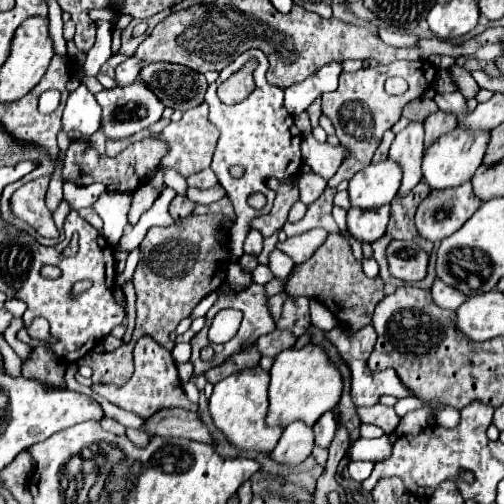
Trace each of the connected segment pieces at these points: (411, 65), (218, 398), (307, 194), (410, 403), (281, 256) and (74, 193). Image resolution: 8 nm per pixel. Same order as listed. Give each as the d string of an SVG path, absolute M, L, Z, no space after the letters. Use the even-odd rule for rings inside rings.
M394 61L388 65L378 65L376 69L370 67L340 75L340 87L334 93L322 95L322 111L326 117L332 119L340 143L346 143L346 147L350 147L350 159L342 163L338 173L328 181L328 187L338 187L340 181L348 181L354 173L372 163L374 151L378 149L384 131L388 131L400 119L400 111L406 103L426 91L434 77L434 67L428 61ZM392 75L400 75L408 81L410 89L404 95L388 95L384 91L384 81Z
M260 365L254 369L244 367L238 373L222 379L218 385L214 385L214 393L210 397L210 413L218 429L230 439L232 445L240 449L256 449L262 453L268 453L276 447L282 427L268 427L266 425L266 413L268 413L268 381L270 375Z
M314 171L304 173L304 175L300 175L300 177L298 177L300 201L302 201L302 203L306 203L306 205L314 203L314 201L322 195L324 187L326 187L326 181L324 181L320 175L316 175Z
M406 397L406 399L400 399L394 409L396 409L398 417L404 417L408 411L414 411L414 409L418 409L418 407L422 407L422 401L418 401L418 399L414 399L414 397Z
M274 249L274 251L270 253L270 263L268 263L268 267L272 269L272 273L274 273L278 279L284 279L284 277L290 275L290 271L292 271L292 267L294 267L294 261L292 261L286 253Z
M64 183L64 199L70 203L72 209L91 207L105 190L101 183L94 183L88 187L76 187L72 183Z

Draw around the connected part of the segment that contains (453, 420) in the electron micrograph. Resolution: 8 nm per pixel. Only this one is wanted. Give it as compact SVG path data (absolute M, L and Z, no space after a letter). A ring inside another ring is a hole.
M440 407L438 409L438 413L436 413L436 417L440 419L440 425L442 427L446 427L446 429L452 429L452 427L456 427L458 425L458 421L460 421L460 413L458 411L454 411L452 407Z

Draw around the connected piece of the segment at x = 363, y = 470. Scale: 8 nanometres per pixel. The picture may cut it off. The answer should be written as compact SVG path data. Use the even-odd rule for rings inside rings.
M354 461L354 463L350 463L350 477L354 481L362 483L362 481L366 481L370 477L372 469L374 469L372 461L360 461L360 463Z

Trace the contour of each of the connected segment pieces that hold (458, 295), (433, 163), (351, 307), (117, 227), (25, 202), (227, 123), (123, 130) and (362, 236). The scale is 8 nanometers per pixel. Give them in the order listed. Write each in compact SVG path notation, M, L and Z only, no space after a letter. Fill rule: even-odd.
M436 279L436 283L430 289L430 293L434 297L434 303L440 305L440 307L444 307L444 309L458 309L468 299L468 295L464 295L462 291L454 289L454 287L446 285L446 283L442 283L442 279Z
M456 127L436 139L424 153L424 179L430 185L430 189L446 189L446 187L458 187L466 181L470 181L476 173L476 169L482 165L486 147L490 141L490 131L468 131L462 127Z
M328 235L326 243L322 243L306 263L294 267L294 275L288 279L286 293L294 297L306 295L310 299L318 299L340 323L344 323L350 331L356 331L372 321L374 307L384 299L384 281L380 277L368 279L360 261L354 259L348 243L340 235Z
M102 195L94 203L94 211L102 217L104 231L108 231L108 235L104 235L104 239L112 247L120 241L122 231L128 223L126 215L130 209L130 201L132 201L132 195Z
M38 177L38 179L22 185L12 195L10 205L12 205L14 215L20 217L22 221L30 223L36 229L38 235L42 235L42 237L58 237L58 229L54 225L52 211L44 203L48 183L50 183L48 177Z
M250 49L250 51L242 53L230 67L226 67L220 73L218 81L212 83L206 93L206 103L210 107L210 121L220 129L220 139L218 139L216 153L212 159L212 171L216 173L218 183L226 189L226 195L234 203L234 211L236 211L236 225L230 229L230 259L232 261L238 261L242 257L242 243L248 235L250 219L254 219L258 215L266 215L266 211L270 211L270 207L272 207L276 193L266 187L266 179L276 177L282 183L288 177L296 177L302 167L302 153L300 153L302 133L296 129L292 115L284 107L284 89L270 85L264 77L266 71L268 71L266 55L258 49ZM248 59L256 59L256 63L258 63L254 69L254 83L256 83L254 91L244 101L240 101L236 105L224 105L216 95L218 85L224 83L232 73L242 69ZM232 165L242 165L246 169L242 179L230 177L228 169ZM290 165L292 165L292 173L288 173ZM258 191L266 195L266 205L262 211L252 209L246 201L250 193L258 193Z
M134 81L132 85L116 85L114 89L104 89L96 95L98 103L102 105L102 131L110 139L122 139L128 135L134 135L142 129L148 129L152 123L156 123L162 117L164 105L162 101L142 83Z
M382 205L376 209L360 209L350 207L348 209L348 229L350 233L362 243L362 241L376 241L386 233L386 225L390 219L390 205Z

